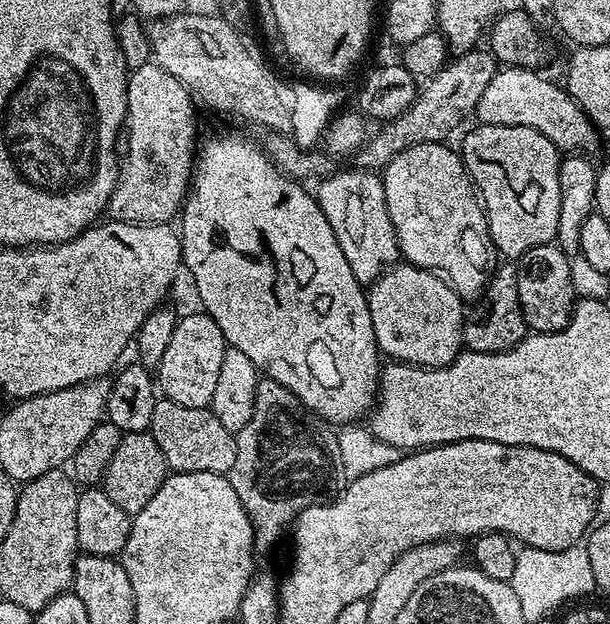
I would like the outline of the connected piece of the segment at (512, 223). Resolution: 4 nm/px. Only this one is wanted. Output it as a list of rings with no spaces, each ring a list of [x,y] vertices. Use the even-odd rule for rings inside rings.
[[[479,124],[463,140],[461,147],[463,165],[466,166],[467,172],[471,176],[471,182],[475,186],[475,191],[482,203],[483,212],[487,216],[487,225],[491,240],[495,243],[495,251],[503,258],[518,258],[524,256],[529,250],[533,250],[542,244],[550,244],[555,240],[557,234],[557,221],[561,215],[561,182],[559,181],[559,161],[561,159],[560,149],[556,148],[545,134],[533,130],[529,126],[497,126],[496,124]]]

